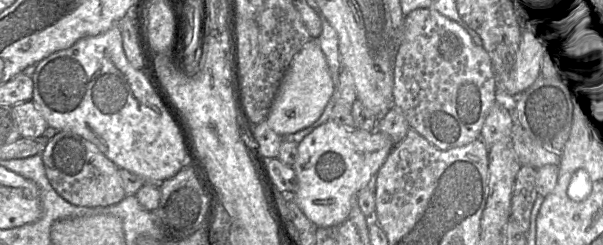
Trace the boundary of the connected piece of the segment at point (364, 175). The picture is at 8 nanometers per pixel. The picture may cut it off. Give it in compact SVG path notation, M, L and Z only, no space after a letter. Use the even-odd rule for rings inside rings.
M332 121L319 125L297 146L297 158L292 166L297 179L294 202L315 228L344 222L357 194L376 176L394 146L381 132L343 127Z

